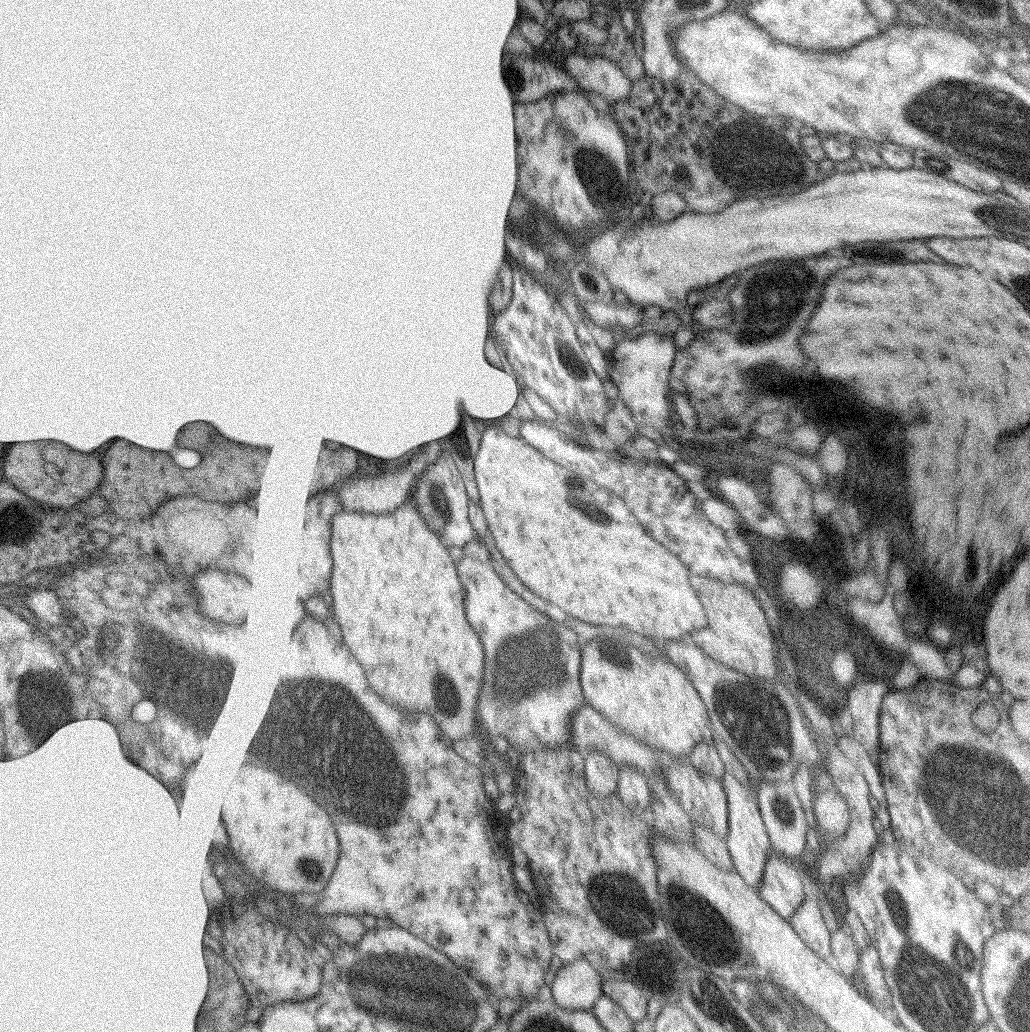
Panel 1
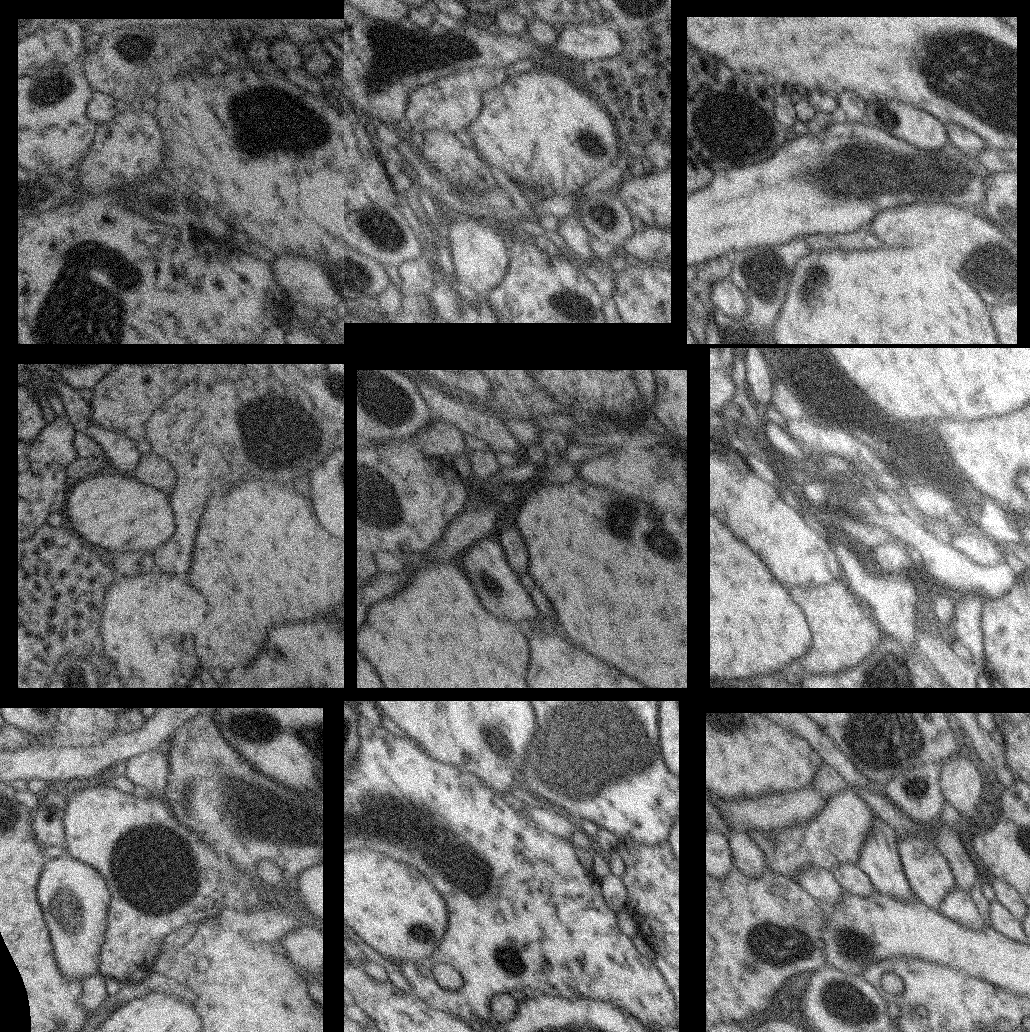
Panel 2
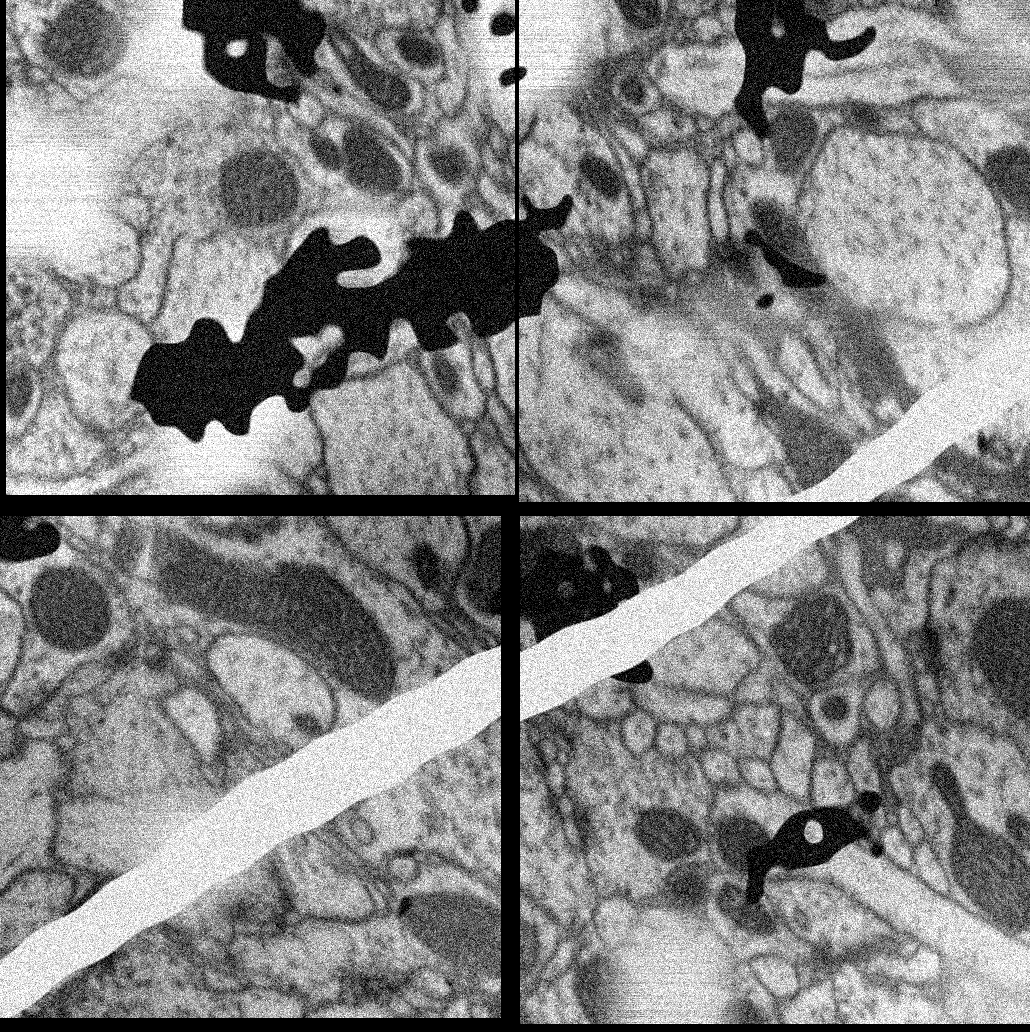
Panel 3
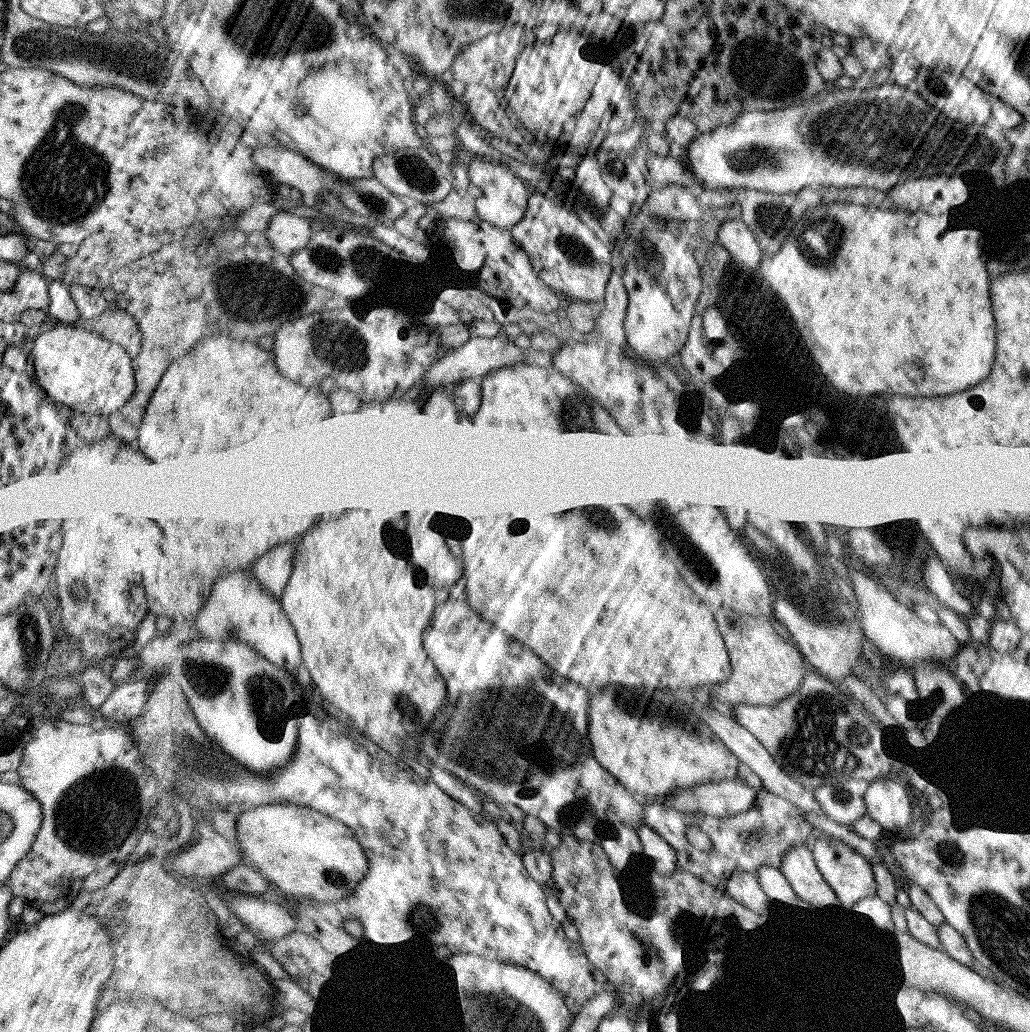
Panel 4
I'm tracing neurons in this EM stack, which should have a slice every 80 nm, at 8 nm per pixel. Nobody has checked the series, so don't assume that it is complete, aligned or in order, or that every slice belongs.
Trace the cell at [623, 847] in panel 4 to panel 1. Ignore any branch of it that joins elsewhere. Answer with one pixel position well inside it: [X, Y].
[602, 777]

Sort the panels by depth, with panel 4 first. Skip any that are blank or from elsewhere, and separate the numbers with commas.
4, 2, 3, 1

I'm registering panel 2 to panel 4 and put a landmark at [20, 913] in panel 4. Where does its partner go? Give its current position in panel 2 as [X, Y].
[109, 983]

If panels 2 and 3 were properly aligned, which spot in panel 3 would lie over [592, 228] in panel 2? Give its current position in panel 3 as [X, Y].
[625, 95]

